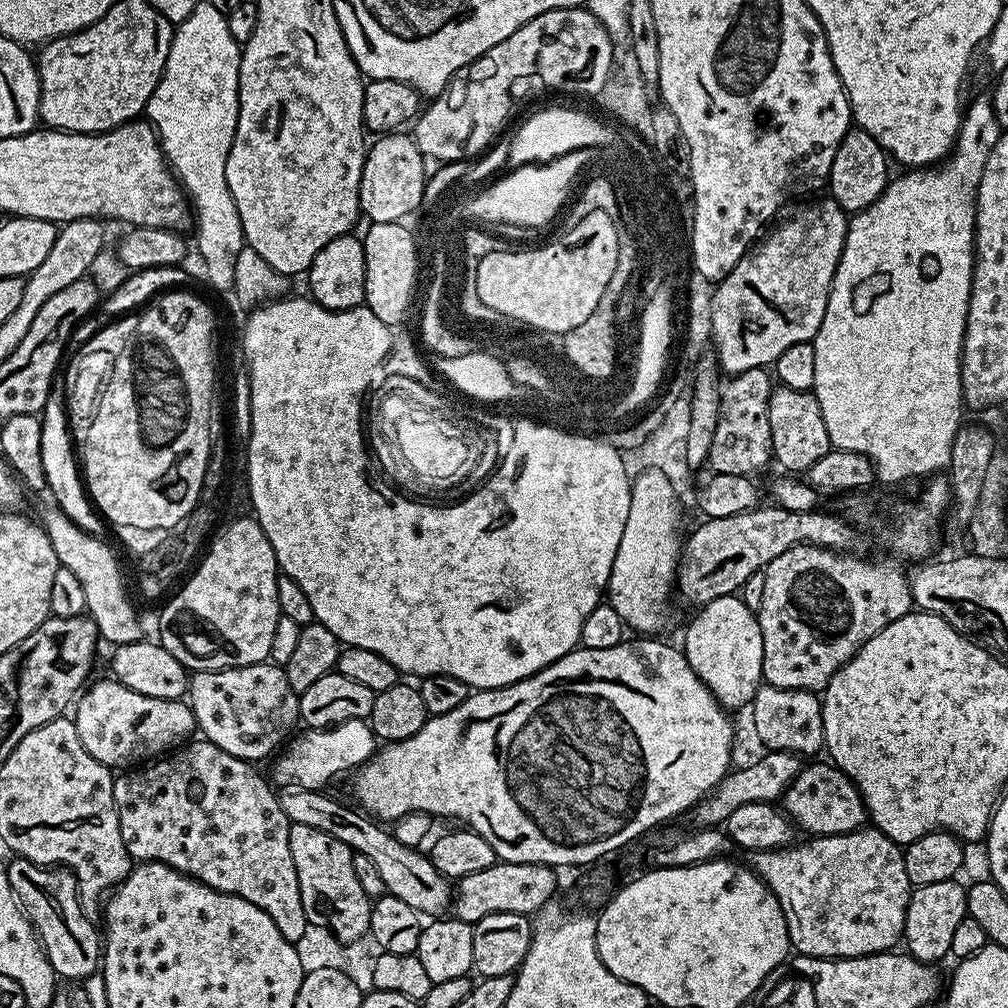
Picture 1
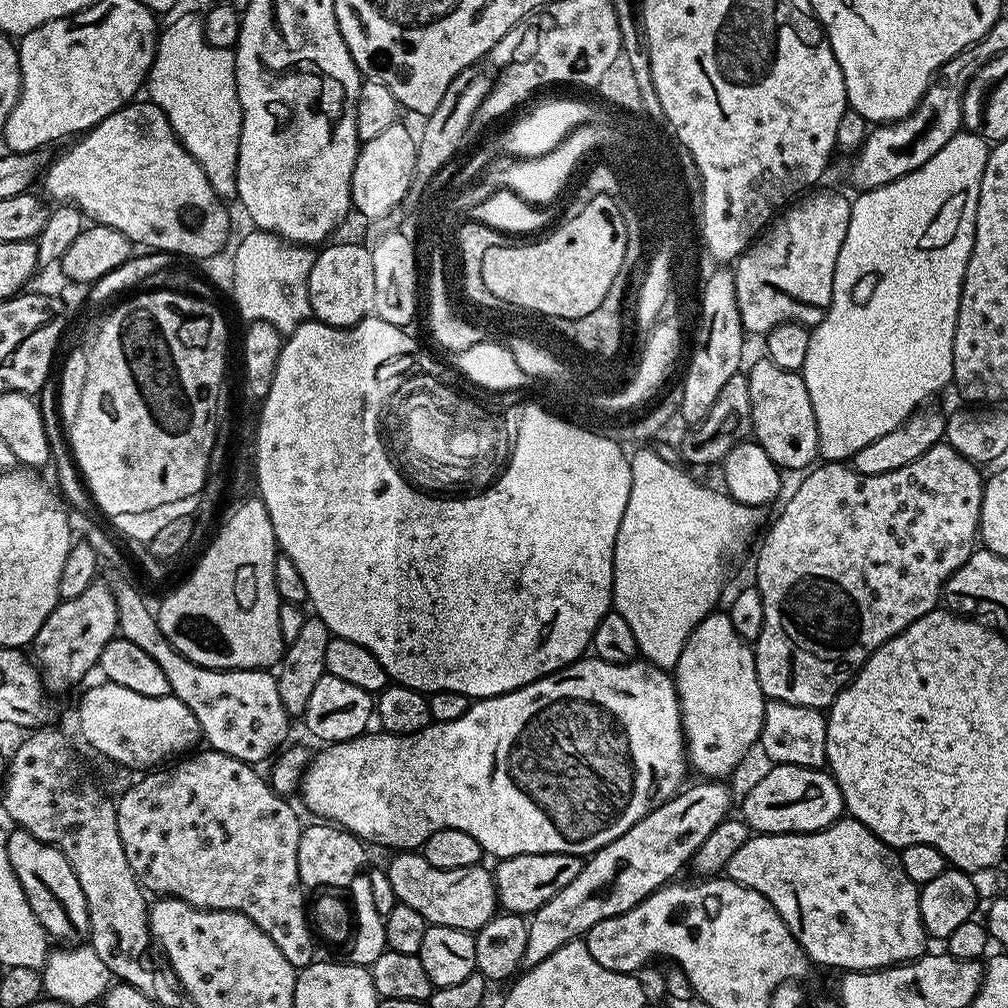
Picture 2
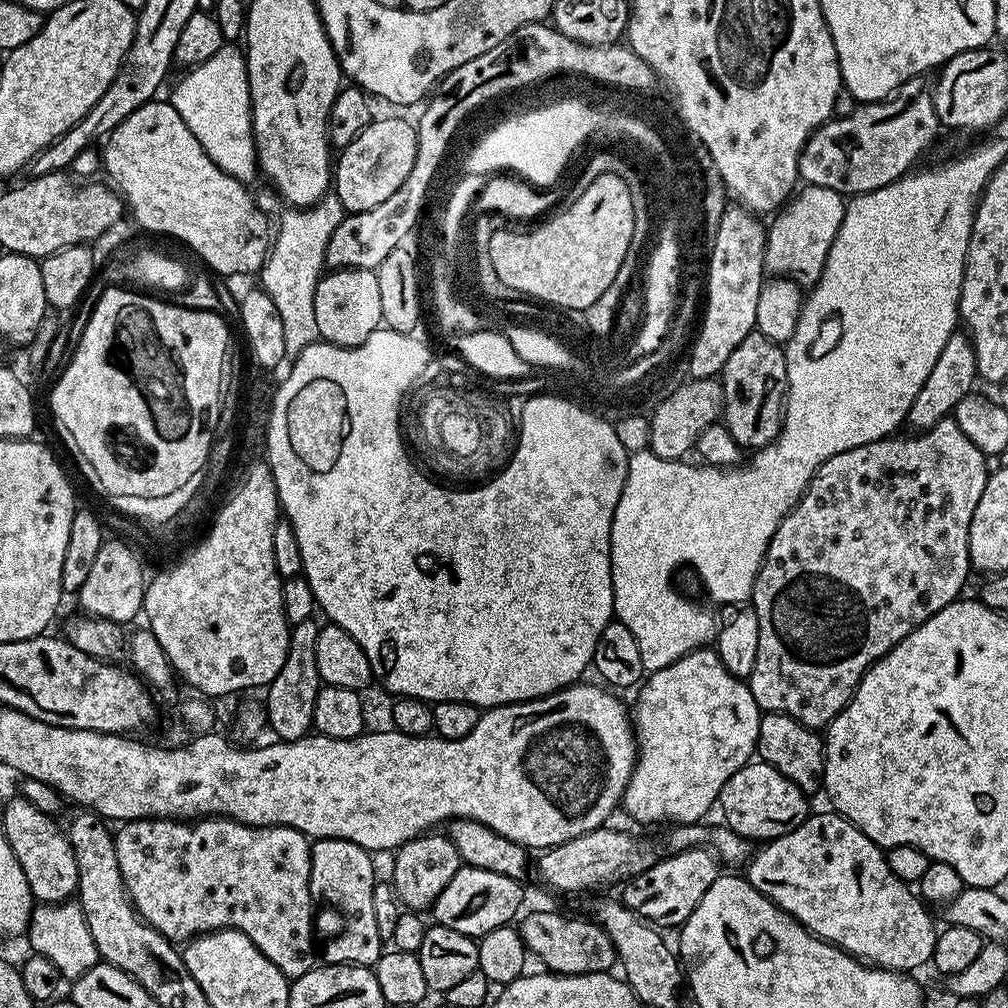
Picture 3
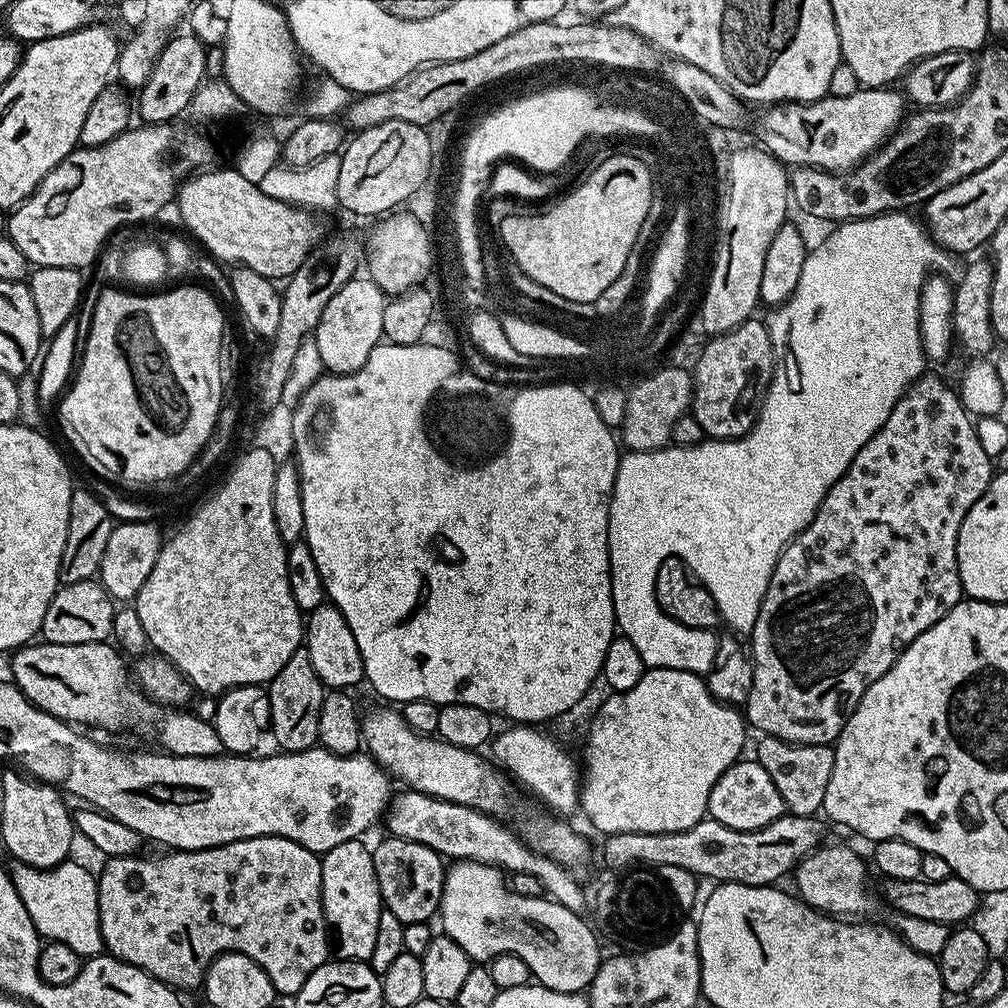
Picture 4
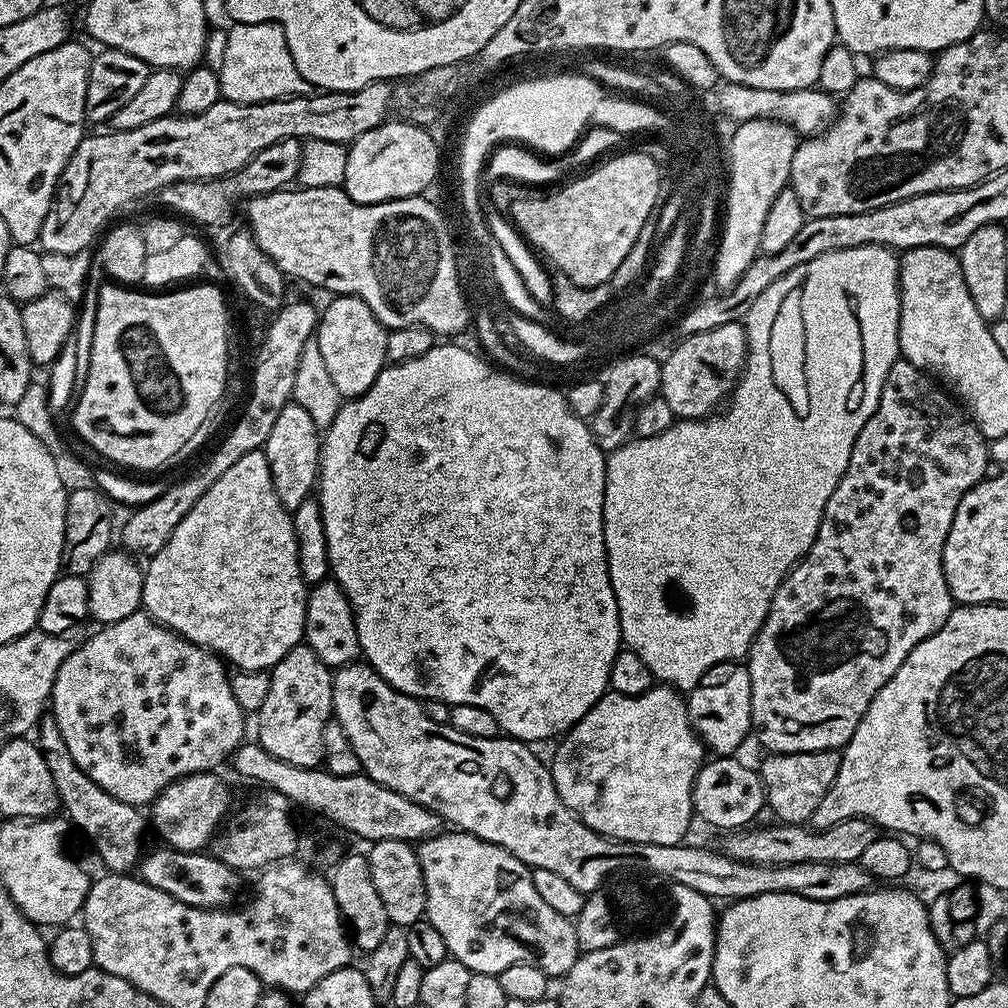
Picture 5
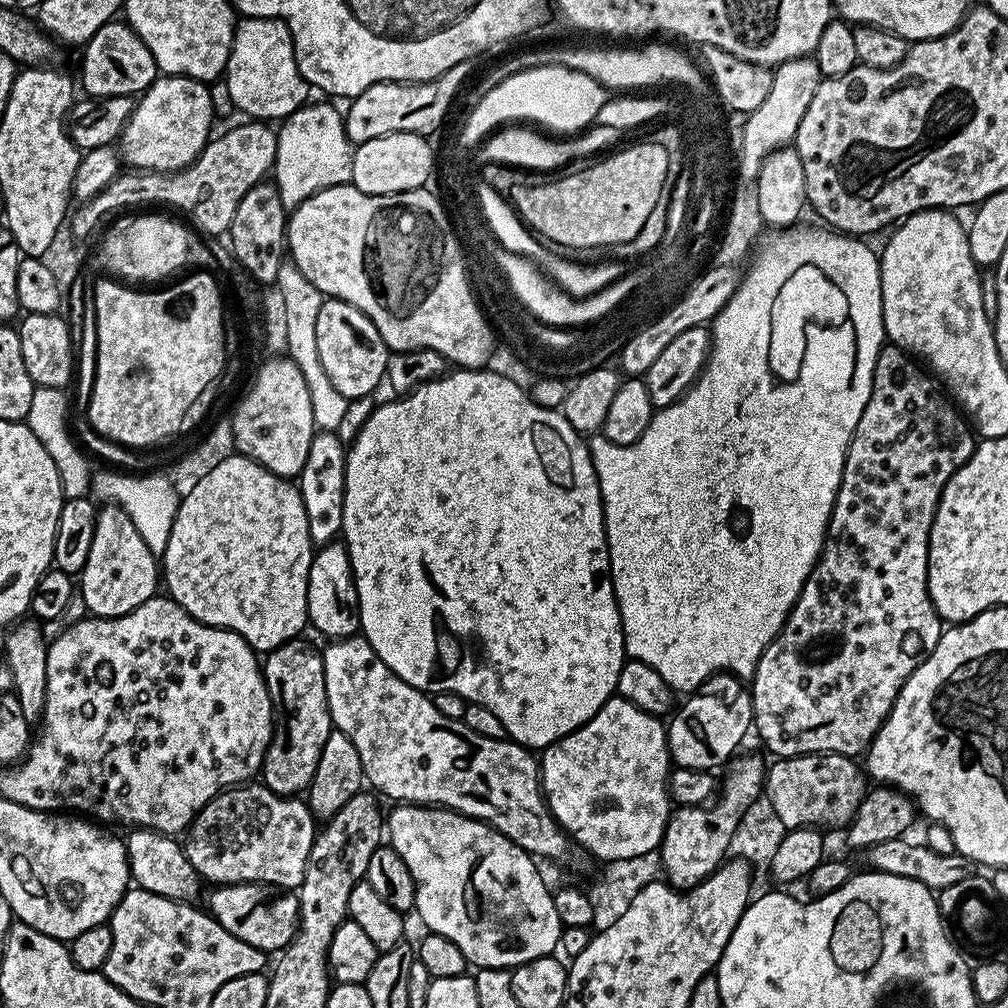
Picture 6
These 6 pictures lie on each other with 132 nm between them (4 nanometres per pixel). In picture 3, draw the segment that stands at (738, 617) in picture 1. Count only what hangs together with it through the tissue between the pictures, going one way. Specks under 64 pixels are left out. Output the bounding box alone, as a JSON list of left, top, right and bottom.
[622,646,762,824]

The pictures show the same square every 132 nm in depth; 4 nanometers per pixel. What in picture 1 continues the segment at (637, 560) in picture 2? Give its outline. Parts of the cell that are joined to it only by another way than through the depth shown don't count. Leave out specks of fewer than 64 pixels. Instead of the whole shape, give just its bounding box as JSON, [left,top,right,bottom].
[606,471,682,634]

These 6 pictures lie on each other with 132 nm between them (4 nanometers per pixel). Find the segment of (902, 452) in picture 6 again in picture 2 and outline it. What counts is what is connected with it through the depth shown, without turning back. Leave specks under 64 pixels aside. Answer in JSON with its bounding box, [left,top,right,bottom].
[754,442,985,710]

